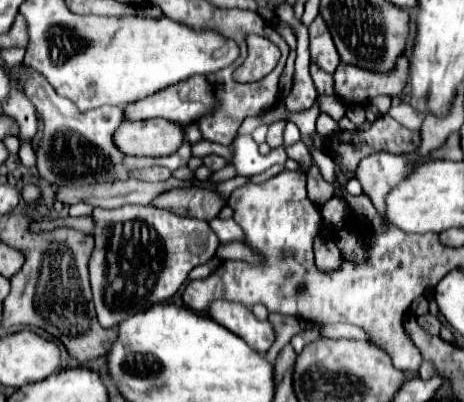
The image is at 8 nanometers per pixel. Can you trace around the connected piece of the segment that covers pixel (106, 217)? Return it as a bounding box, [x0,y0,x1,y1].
[90,205,220,329]

